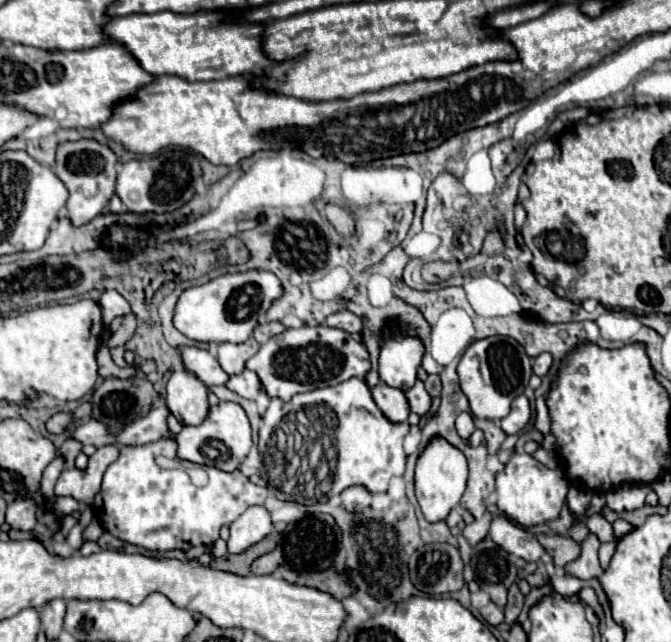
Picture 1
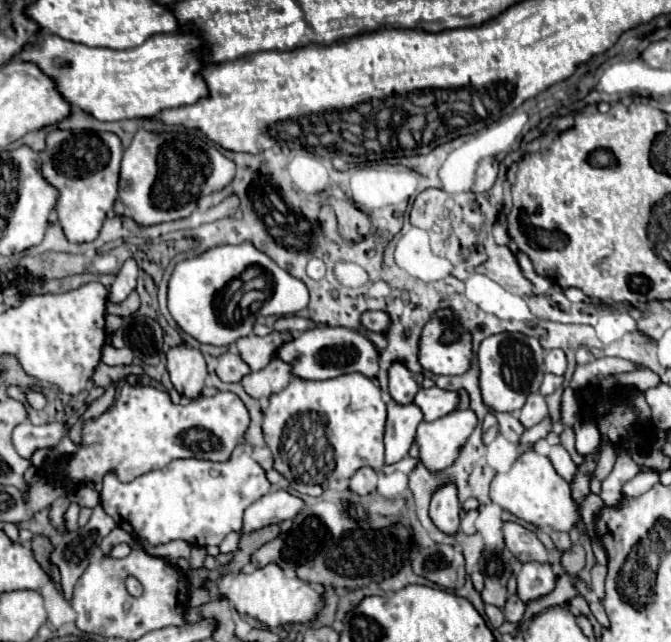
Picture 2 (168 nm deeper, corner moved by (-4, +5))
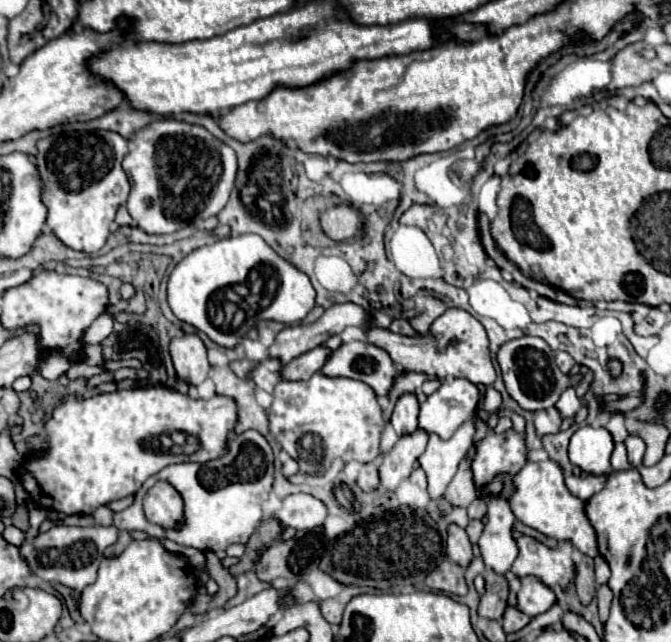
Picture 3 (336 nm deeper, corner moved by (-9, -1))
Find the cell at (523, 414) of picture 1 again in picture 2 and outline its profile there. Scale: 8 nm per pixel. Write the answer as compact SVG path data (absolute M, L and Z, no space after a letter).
M531 393L523 405L523 409L517 413L517 419L523 423L523 427L537 425L547 415L547 405L541 393Z

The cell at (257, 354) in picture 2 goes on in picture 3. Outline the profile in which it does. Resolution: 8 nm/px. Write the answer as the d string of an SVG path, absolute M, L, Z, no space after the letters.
M336 303L336 305L328 307L318 321L308 323L308 325L304 325L304 323L292 325L292 327L280 331L276 337L276 343L270 347L270 355L280 357L282 363L290 363L298 355L304 355L306 351L326 343L332 335L340 335L344 343L354 340L366 341L366 335L362 328L368 327L368 325L370 325L370 313L364 307L360 307L356 303Z

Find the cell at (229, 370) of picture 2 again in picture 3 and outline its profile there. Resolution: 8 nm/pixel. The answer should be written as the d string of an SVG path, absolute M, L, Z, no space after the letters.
M264 359L250 375L250 379L256 383L256 387L272 393L274 385L280 381L280 371L282 371L282 361L280 359Z

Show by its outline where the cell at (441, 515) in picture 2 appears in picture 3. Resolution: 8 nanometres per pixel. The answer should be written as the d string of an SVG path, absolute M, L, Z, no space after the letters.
M450 525L448 527L448 545L446 545L446 551L448 551L448 559L454 561L454 563L458 563L462 569L466 569L470 565L470 561L474 559L468 535L458 525Z

